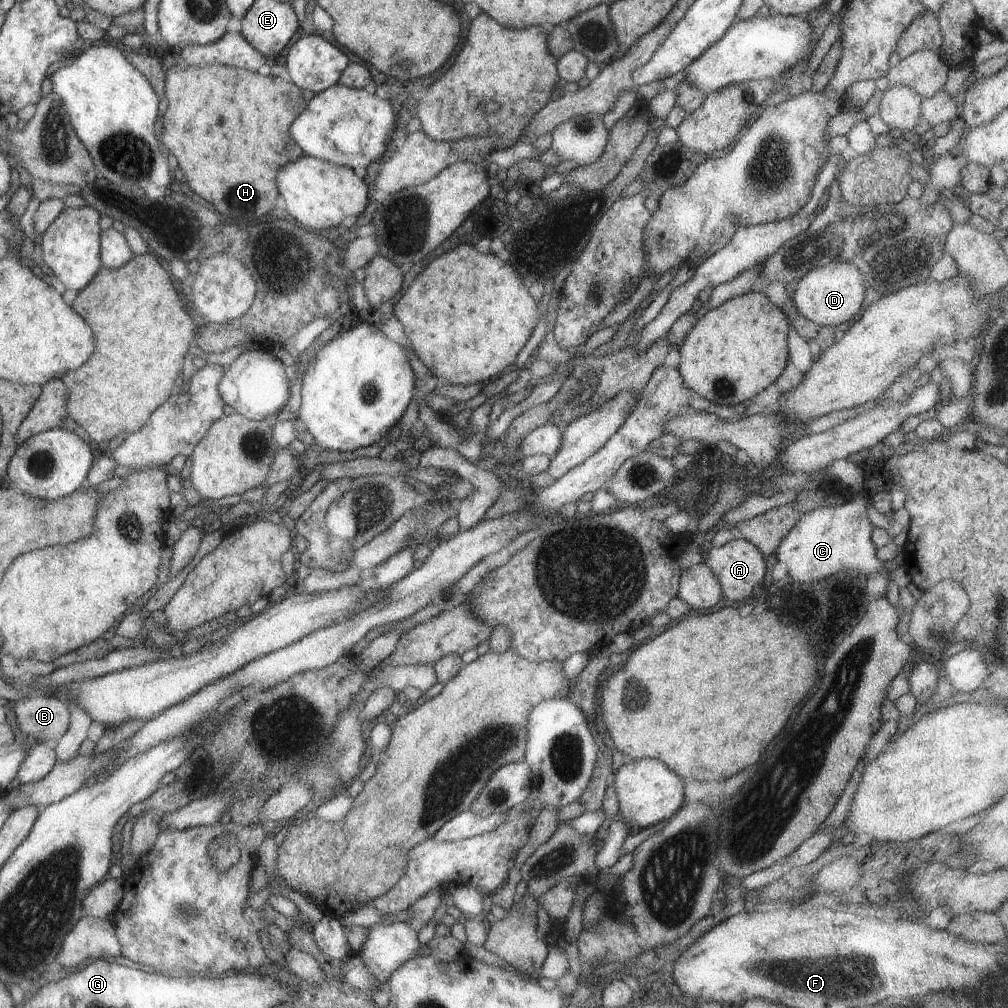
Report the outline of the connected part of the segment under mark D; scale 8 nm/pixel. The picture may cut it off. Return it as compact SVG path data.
M831 261L824 266L811 268L794 285L791 300L795 310L817 326L834 327L849 320L861 309L864 278L861 272L845 261Z

